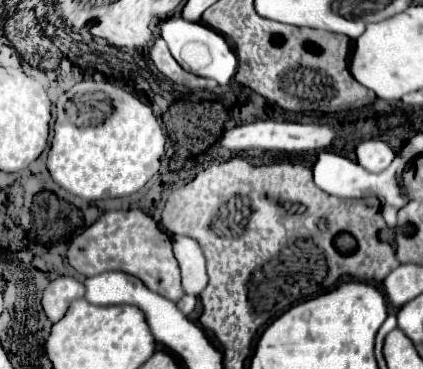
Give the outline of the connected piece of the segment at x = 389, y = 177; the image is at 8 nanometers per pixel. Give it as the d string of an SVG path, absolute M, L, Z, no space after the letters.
M319 152L317 154L317 162L313 166L313 178L315 184L325 190L327 194L339 196L339 198L365 198L365 196L375 196L379 198L381 204L391 204L395 208L401 208L407 204L405 198L405 190L403 190L403 182L401 182L401 172L407 166L405 160L397 158L389 168L385 168L379 174L371 174L365 168L361 168L357 162L351 162L345 156L333 154L333 152Z

